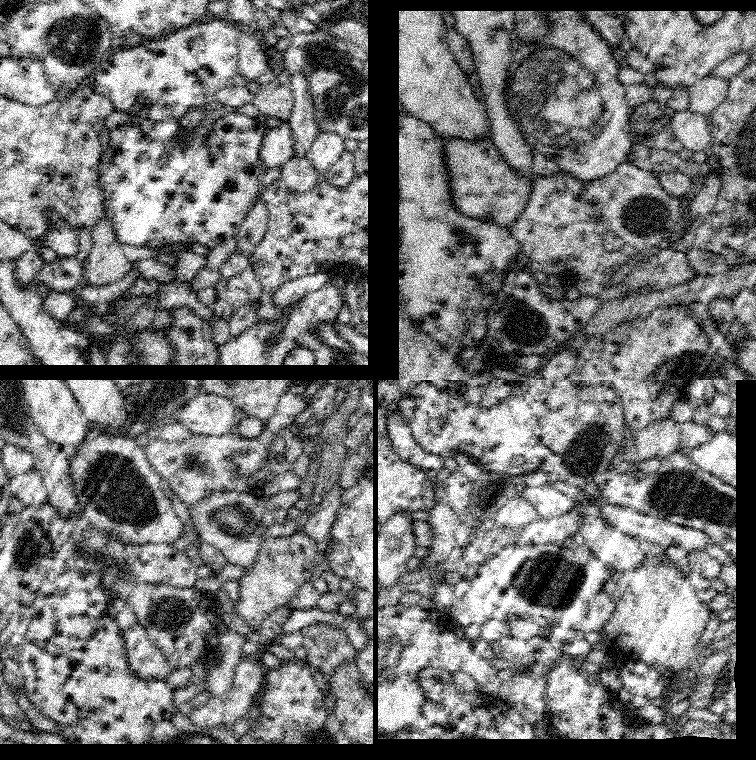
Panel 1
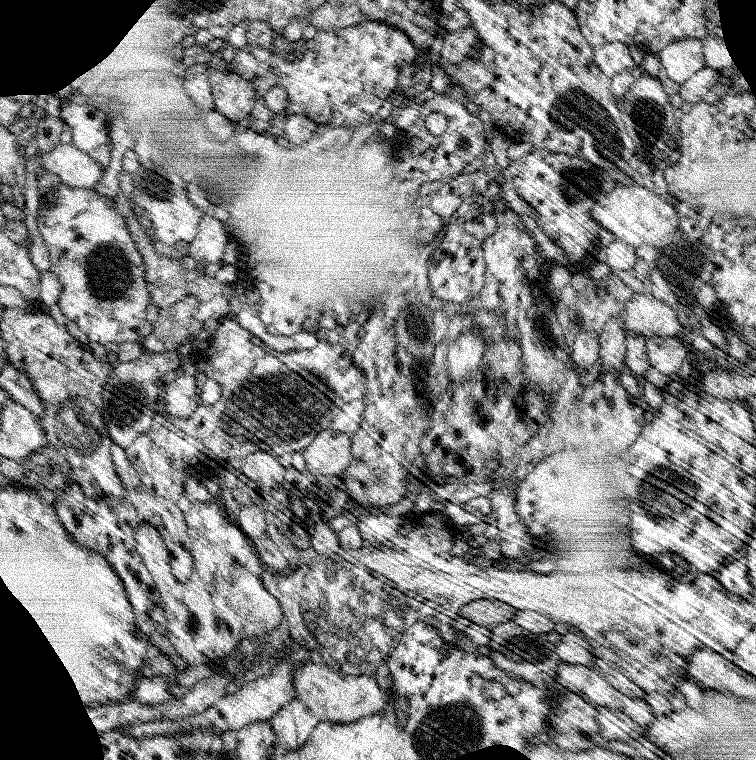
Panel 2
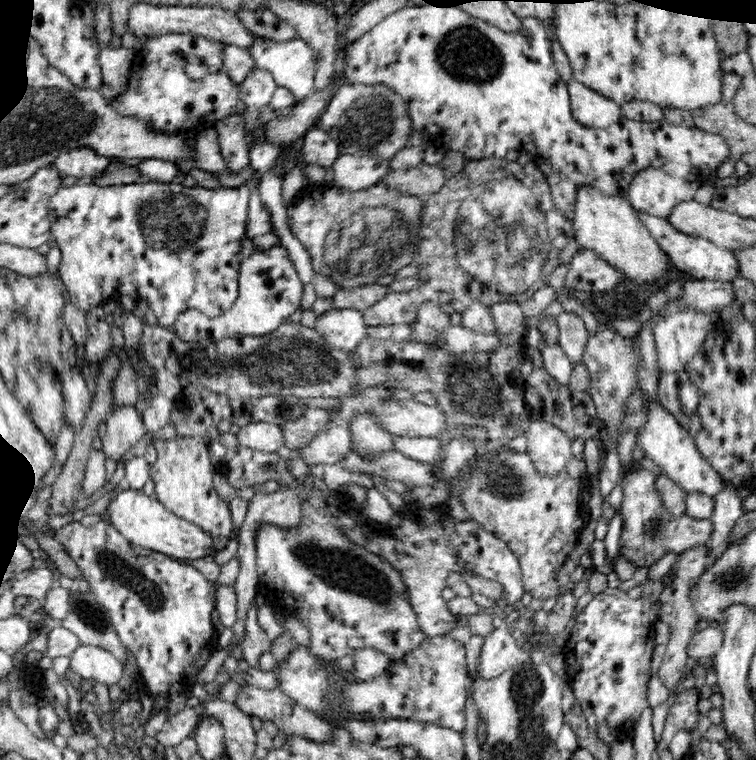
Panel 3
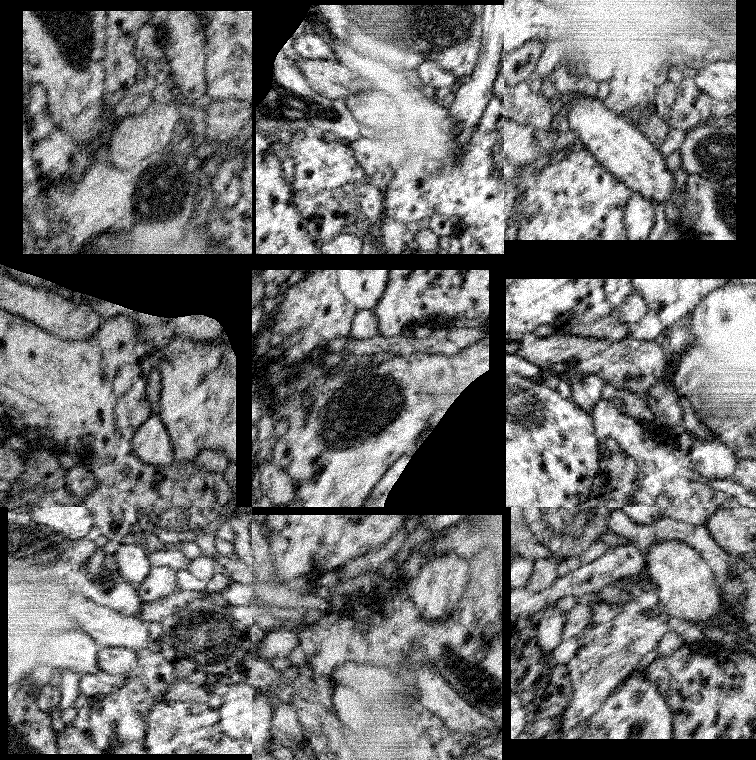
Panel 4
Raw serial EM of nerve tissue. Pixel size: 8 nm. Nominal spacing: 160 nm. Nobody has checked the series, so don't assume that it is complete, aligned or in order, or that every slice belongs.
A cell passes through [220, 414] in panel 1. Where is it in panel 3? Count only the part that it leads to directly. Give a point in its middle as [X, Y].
[91, 661]

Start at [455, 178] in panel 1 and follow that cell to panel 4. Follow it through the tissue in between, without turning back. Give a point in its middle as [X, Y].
[739, 528]

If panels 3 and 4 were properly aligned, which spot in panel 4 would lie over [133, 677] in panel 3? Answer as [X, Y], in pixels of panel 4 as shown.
[252, 559]

